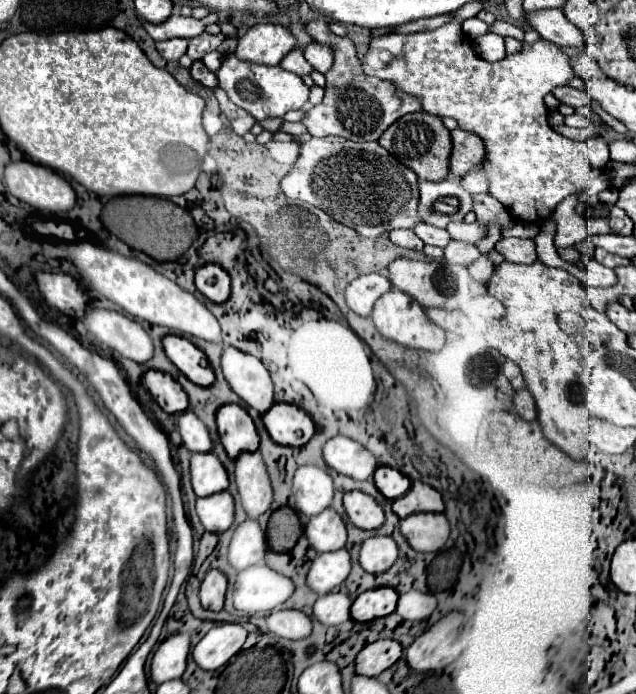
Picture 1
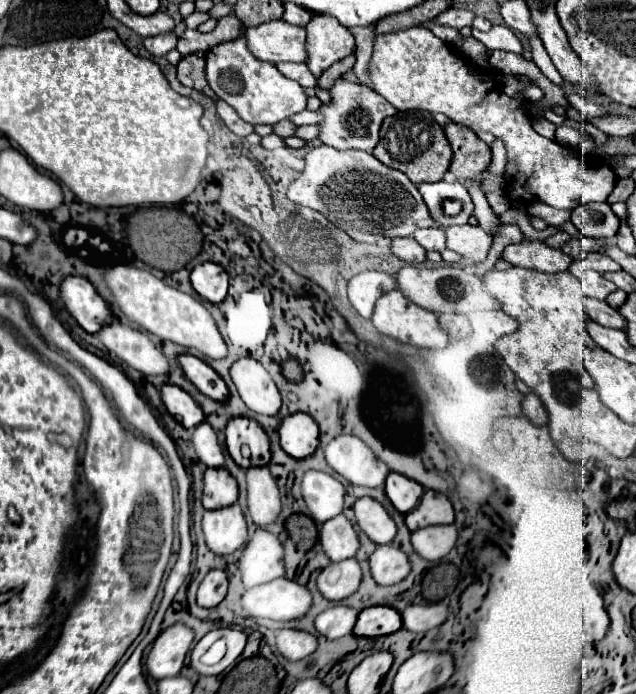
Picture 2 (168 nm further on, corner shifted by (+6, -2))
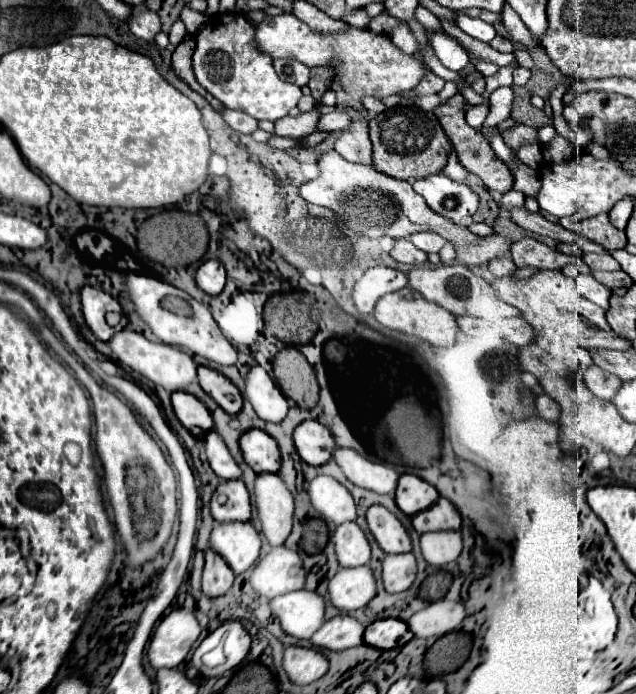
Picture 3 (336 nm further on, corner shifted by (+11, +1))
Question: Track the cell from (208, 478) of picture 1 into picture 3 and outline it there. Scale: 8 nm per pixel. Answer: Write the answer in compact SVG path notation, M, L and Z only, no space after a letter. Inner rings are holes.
M240 479L218 483L210 499L210 511L216 521L248 521L250 509L250 495Z

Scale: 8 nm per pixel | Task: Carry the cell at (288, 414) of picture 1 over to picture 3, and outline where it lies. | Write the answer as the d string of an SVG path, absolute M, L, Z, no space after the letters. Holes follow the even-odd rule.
M302 421L294 429L294 445L296 445L298 455L308 465L322 465L330 461L334 439L328 433L328 429L320 425L318 421Z

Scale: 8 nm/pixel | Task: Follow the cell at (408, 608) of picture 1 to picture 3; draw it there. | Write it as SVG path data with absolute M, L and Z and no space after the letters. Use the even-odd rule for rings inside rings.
M448 599L430 603L428 607L416 611L406 623L414 637L442 637L448 631L454 631L464 619L464 605Z

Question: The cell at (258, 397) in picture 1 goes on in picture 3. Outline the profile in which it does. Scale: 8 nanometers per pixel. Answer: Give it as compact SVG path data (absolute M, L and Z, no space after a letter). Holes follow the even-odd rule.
M252 365L248 369L244 381L244 397L252 403L260 419L278 423L286 417L288 401L278 389L278 385L272 381L272 377L264 373L266 371L260 365Z

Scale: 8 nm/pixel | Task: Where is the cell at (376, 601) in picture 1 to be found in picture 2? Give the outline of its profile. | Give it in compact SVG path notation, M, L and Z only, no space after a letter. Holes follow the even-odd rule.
M373 606L373 608L365 608L359 614L353 634L365 636L365 638L377 638L377 636L393 634L393 632L401 630L401 626L403 626L403 622L395 608Z

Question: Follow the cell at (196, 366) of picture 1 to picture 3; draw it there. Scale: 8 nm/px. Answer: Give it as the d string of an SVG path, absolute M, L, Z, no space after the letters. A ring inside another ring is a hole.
M198 365L198 383L226 413L238 413L242 409L240 391L222 373Z

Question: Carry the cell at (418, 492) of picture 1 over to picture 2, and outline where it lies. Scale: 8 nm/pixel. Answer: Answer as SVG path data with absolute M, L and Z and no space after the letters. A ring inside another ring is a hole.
M425 490L419 506L413 512L405 514L405 522L411 532L425 526L453 524L453 520L455 520L455 514L453 514L451 502L447 500L447 496L435 490Z

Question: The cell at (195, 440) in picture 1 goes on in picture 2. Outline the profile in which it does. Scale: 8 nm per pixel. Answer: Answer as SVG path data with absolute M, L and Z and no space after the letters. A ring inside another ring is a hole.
M207 422L199 424L193 430L193 448L199 454L199 460L209 466L209 468L225 468L225 456L223 450L219 446L217 434L213 432L213 428L209 428Z

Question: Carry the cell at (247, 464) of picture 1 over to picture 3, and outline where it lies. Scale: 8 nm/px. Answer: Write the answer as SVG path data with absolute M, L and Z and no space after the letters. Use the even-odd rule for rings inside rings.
M258 473L254 481L256 511L270 545L282 545L292 529L294 497L276 473Z

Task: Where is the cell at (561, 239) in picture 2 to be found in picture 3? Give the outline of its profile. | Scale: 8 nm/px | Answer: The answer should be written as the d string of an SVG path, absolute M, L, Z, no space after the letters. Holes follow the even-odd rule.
M520 163L514 169L514 189L524 193L526 197L538 197L540 193L540 177L534 169L530 169L528 165Z

